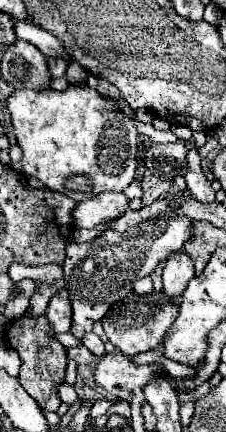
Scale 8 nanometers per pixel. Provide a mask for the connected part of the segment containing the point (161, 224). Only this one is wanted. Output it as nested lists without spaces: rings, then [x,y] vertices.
[[[176,211],[162,213],[150,221],[142,221],[126,231],[106,231],[94,241],[68,243],[64,261],[64,281],[72,301],[72,335],[82,339],[92,331],[96,321],[108,313],[108,309],[126,295],[132,293],[134,281],[152,275],[152,271],[168,259],[168,255],[180,251],[186,241],[192,239],[192,219],[178,215]]]

